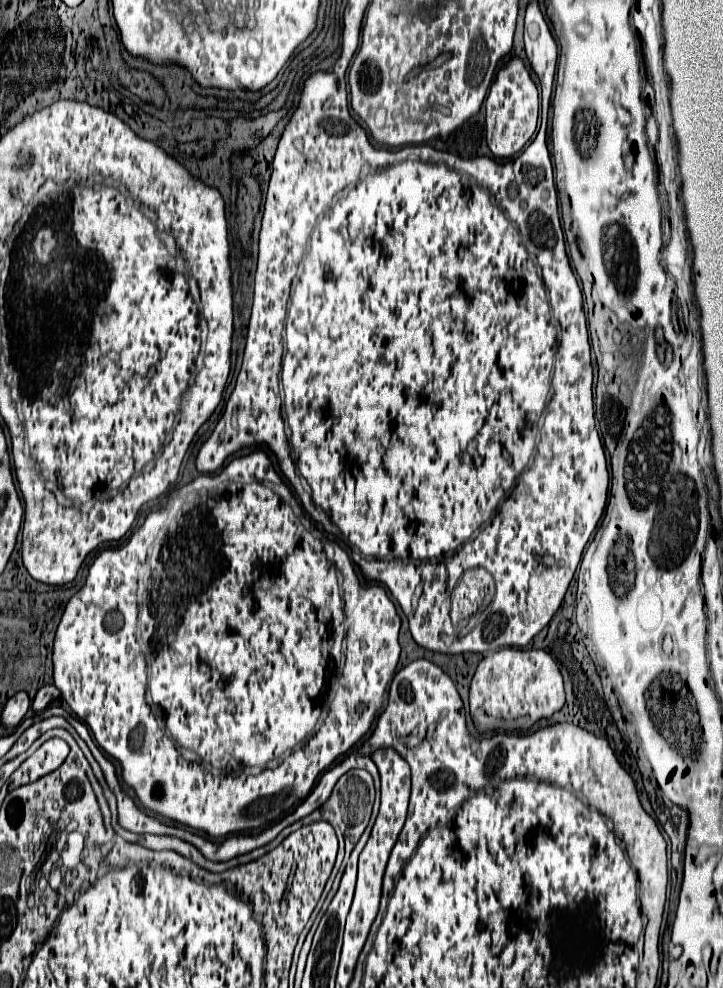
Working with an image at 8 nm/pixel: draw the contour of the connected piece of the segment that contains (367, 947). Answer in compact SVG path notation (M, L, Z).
M385 870L385 874L383 877L382 897L381 897L379 912L371 926L367 941L360 953L360 956L362 956L364 952L366 952L366 957L367 957L368 953L372 949L378 928L380 927L380 924L382 923L382 920L387 910L388 901L391 895L390 893L392 893L394 886L395 886L394 876L397 876L397 875L398 874L392 874L392 876L390 876L390 874L388 874L388 870Z

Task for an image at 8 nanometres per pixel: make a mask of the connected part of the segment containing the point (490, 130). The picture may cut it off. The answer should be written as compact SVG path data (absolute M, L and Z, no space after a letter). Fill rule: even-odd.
M512 56L496 74L496 80L490 86L486 96L485 128L488 148L496 158L512 158L518 154L534 136L538 124L538 108L540 108L540 94L536 82L530 76L530 68L518 56Z

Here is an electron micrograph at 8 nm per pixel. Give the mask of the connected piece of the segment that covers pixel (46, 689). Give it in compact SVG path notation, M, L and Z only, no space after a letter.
M50 684L50 686L42 686L42 688L38 690L34 702L32 702L32 710L34 710L34 712L40 712L40 710L48 708L56 698L60 698L60 690L58 690L56 686L52 686L52 684Z

